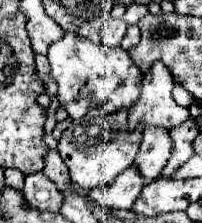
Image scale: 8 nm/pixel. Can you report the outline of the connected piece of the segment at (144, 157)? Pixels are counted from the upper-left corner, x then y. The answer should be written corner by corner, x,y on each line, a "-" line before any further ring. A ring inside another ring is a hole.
145,127
143,141
139,147
139,153
135,157
135,165
139,167
141,175
147,179
147,183
155,181
169,161
173,151
173,141
167,129
163,127

